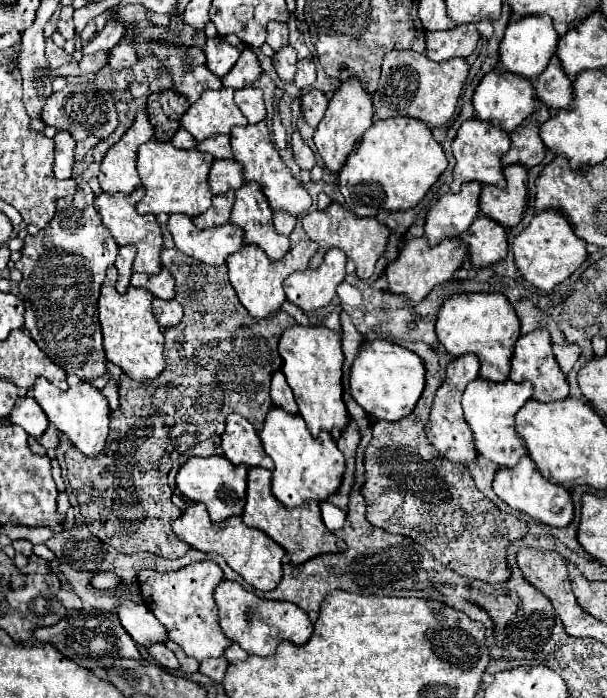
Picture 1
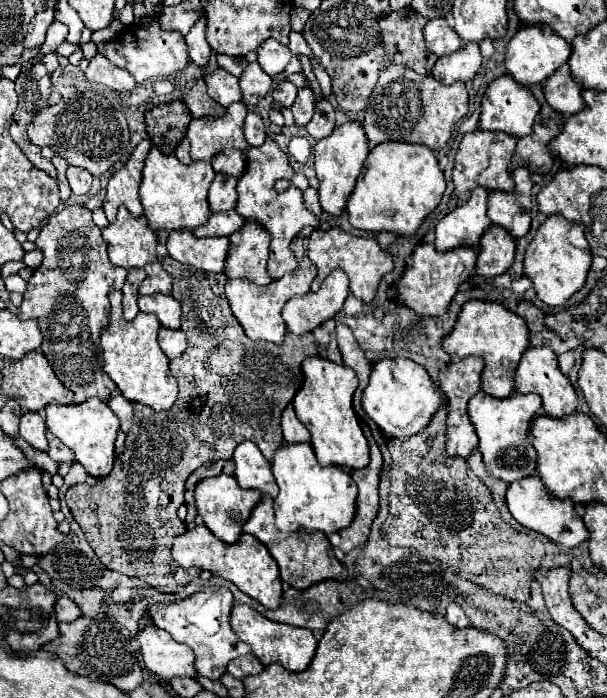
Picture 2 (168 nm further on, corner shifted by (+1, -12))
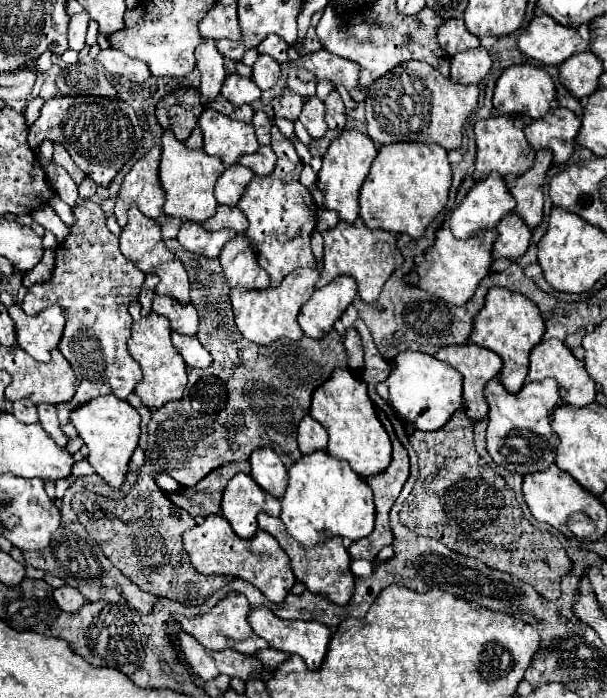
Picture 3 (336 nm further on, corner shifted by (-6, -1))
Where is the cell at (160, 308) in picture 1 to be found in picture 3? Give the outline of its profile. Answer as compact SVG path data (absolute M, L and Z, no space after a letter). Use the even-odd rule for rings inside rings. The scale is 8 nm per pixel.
M173 333L173 345L175 349L183 355L185 363L189 367L197 367L197 369L207 369L213 361L213 357L203 349L203 345L199 343L197 337L187 337L187 335L179 335Z

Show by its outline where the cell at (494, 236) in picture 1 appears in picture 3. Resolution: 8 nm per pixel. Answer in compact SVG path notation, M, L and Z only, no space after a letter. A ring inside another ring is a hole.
M509 213L497 227L499 237L493 247L495 259L507 257L507 259L519 259L525 255L529 241L531 241L531 231L523 223L523 219L517 213Z

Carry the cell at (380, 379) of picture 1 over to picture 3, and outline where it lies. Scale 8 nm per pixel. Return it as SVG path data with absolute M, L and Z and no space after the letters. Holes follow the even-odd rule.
M405 351L395 357L391 375L387 381L377 385L377 391L405 421L411 421L419 431L439 431L447 425L447 419L463 407L461 385L461 373L447 363L441 363L433 355Z

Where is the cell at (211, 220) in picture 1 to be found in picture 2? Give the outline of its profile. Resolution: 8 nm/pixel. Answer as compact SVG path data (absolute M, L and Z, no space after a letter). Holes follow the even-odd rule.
M232 210L232 212L216 212L210 214L210 220L204 226L198 226L194 230L196 238L206 238L206 236L230 236L236 230L240 230L244 224L244 218Z

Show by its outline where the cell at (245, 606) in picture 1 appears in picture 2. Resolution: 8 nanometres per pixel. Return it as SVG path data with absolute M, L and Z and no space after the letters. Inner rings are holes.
M236 604L232 608L232 614L230 614L230 624L232 624L232 630L236 632L236 636L250 644L252 646L252 654L264 664L282 664L286 670L292 670L292 672L300 672L300 670L306 670L308 664L312 662L314 658L314 650L316 650L316 638L312 634L312 630L306 630L306 628L292 628L290 624L276 624L264 616L260 616L256 610L248 608L246 604Z

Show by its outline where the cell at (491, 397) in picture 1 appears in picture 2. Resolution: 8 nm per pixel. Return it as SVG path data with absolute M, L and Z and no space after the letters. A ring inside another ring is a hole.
M478 392L468 402L468 418L472 420L472 426L478 434L478 450L482 452L486 470L502 478L504 482L514 482L524 476L532 476L536 470L536 450L526 440L528 428L532 418L538 416L542 406L540 396L536 394L518 394L514 392L508 398L492 398L486 392Z

